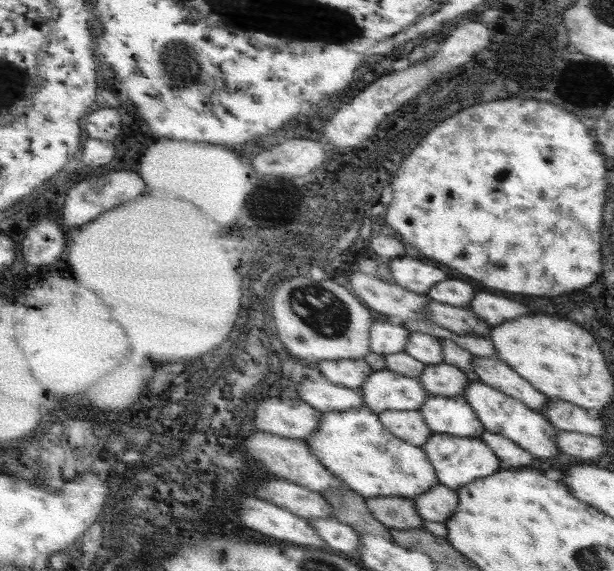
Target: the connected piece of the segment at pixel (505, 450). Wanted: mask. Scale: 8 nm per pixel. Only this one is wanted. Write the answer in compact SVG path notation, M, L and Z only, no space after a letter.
M483 430L481 436L477 436L477 438L483 440L483 444L487 444L487 448L491 448L493 456L495 456L499 462L509 464L509 470L513 470L513 468L523 468L523 466L529 466L529 464L531 464L531 454L525 452L523 448L519 448L515 442L511 442L509 438L501 436L501 434Z

